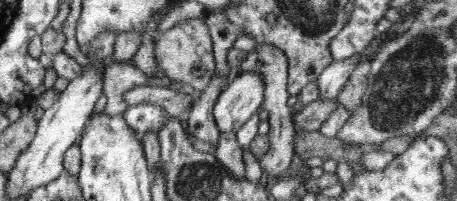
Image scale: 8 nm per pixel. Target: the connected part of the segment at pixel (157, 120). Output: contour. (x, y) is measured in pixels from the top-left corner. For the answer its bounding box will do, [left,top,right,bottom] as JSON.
[123,103,168,139]

